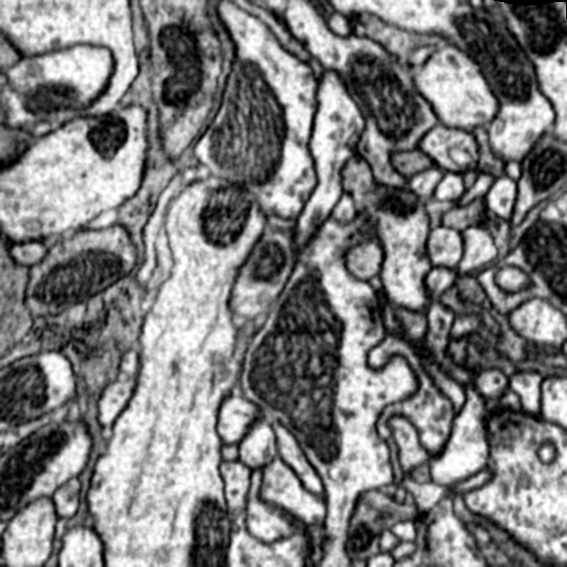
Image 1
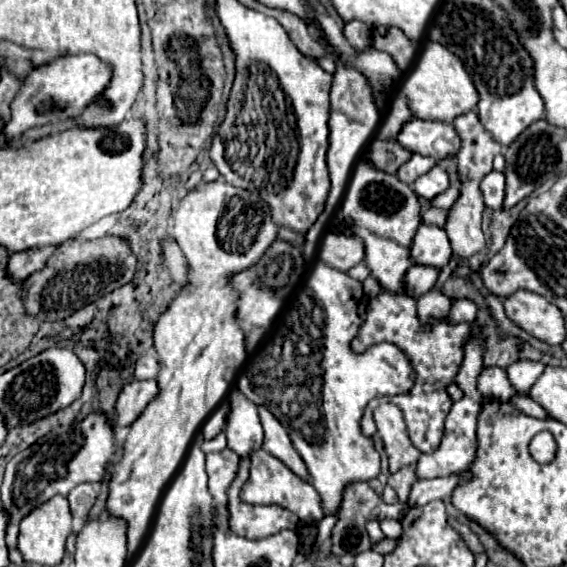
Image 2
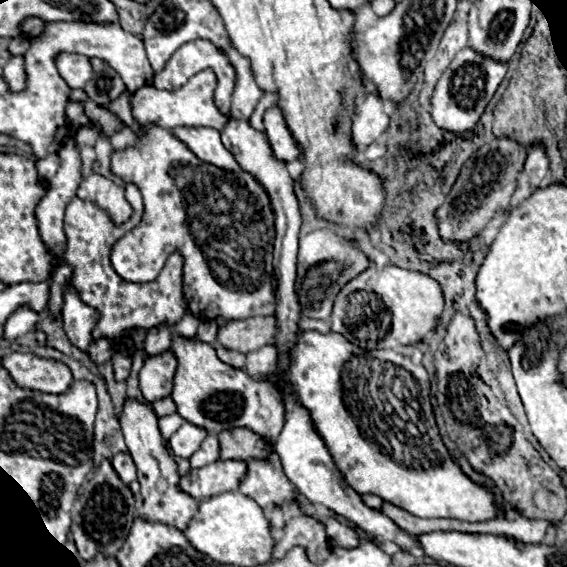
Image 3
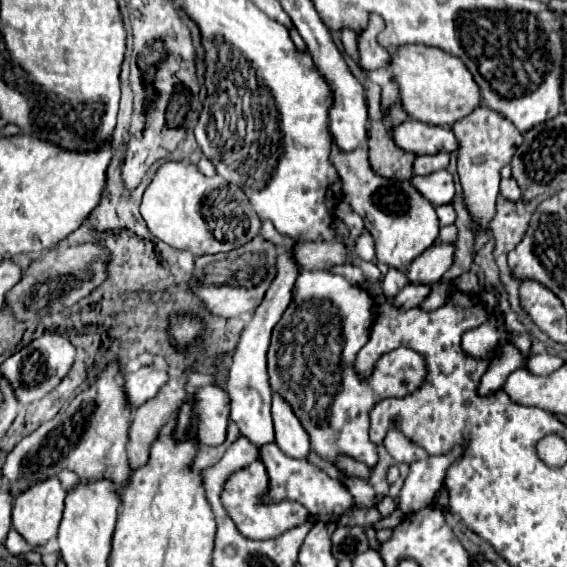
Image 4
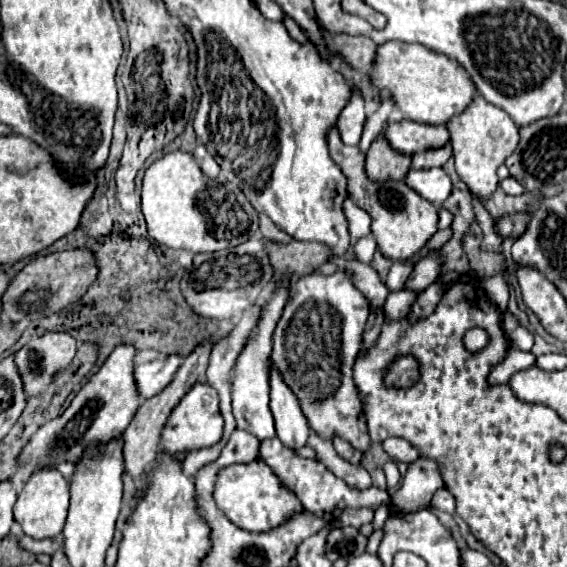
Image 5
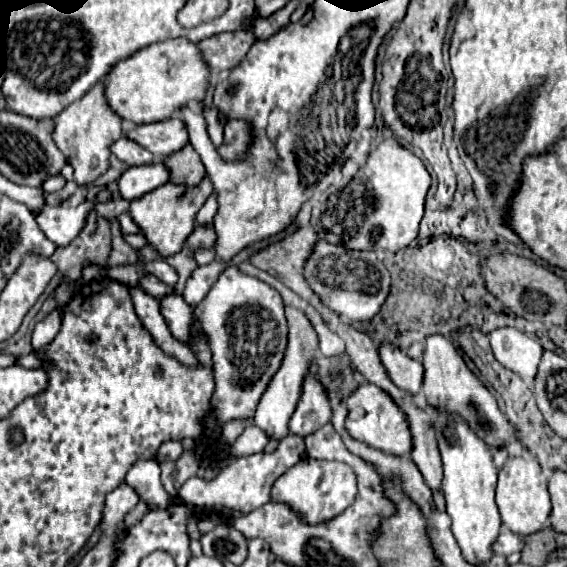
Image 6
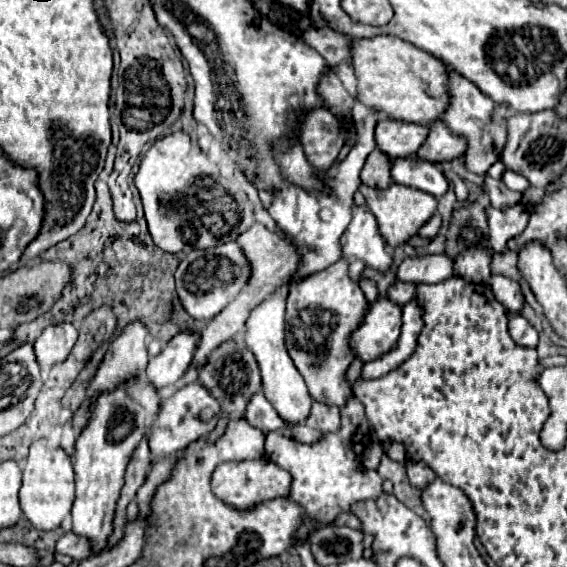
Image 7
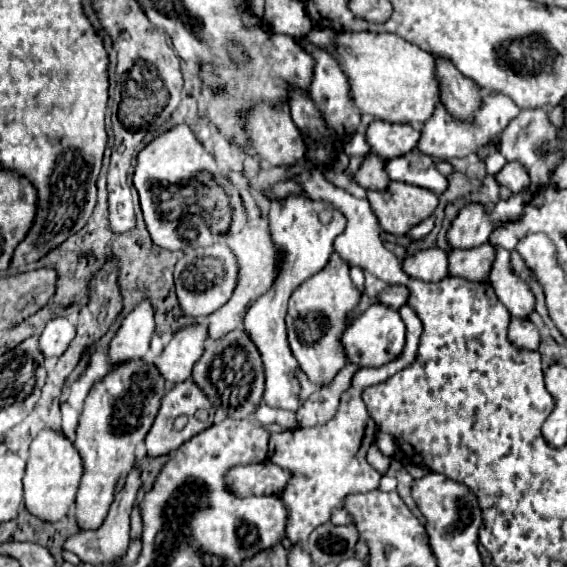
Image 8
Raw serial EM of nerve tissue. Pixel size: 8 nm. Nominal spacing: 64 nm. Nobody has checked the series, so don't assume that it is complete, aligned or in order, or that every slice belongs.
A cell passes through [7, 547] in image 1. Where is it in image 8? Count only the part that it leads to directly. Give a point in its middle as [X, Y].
[51, 478]

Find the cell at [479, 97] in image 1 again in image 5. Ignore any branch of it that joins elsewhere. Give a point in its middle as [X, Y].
[430, 88]

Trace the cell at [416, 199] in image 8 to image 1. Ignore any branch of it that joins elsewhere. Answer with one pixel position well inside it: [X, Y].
[403, 226]

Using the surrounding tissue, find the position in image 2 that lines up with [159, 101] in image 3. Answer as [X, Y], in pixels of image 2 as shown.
[303, 499]

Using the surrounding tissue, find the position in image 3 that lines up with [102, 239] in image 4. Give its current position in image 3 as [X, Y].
[466, 241]

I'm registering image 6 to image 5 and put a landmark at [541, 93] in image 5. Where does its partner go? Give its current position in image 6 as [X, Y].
[25, 93]

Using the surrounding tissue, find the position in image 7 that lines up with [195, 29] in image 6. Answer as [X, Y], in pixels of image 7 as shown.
[371, 29]

